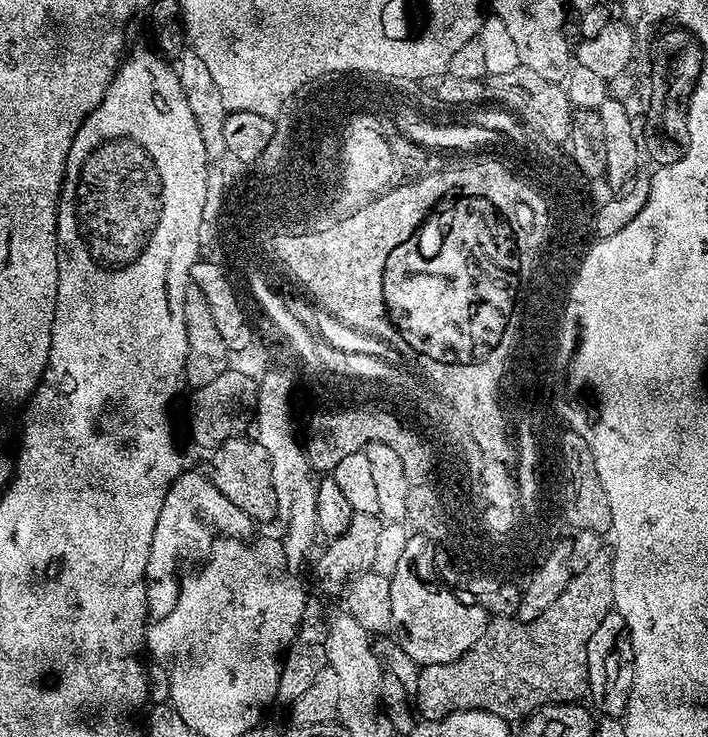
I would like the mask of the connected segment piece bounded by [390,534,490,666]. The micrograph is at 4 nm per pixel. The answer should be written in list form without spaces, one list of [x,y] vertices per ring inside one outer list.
[[[423,534],[409,535],[408,549],[390,576],[392,607],[399,623],[400,620],[404,623],[404,632],[408,635],[408,641],[403,641],[403,650],[421,666],[454,662],[454,658],[462,658],[462,654],[466,654],[466,650],[470,650],[470,646],[474,646],[474,642],[486,634],[490,623],[490,613],[481,603],[467,604],[459,600],[451,587],[429,575],[432,555],[429,537]]]

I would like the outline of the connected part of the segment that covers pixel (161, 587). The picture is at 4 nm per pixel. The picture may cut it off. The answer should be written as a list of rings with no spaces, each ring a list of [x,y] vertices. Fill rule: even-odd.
[[[181,471],[180,477],[170,486],[162,512],[158,514],[158,526],[154,526],[154,542],[150,542],[150,562],[146,562],[148,589],[148,615],[153,621],[168,616],[176,608],[180,597],[180,567],[187,560],[207,561],[212,555],[214,539],[212,528],[229,540],[248,538],[254,528],[254,521],[230,498],[223,496],[214,487],[207,475],[198,472]]]

